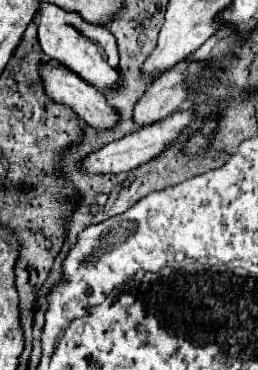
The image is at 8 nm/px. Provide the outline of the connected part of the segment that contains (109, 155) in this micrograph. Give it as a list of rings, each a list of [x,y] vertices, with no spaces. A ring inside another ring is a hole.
[[[178,111],[178,113],[172,113],[168,115],[166,119],[162,119],[160,123],[154,123],[152,127],[142,127],[118,141],[112,141],[108,145],[104,145],[102,149],[86,155],[84,159],[80,159],[78,167],[82,173],[86,175],[104,175],[104,173],[122,173],[122,171],[130,171],[134,167],[140,167],[142,163],[150,161],[152,157],[156,157],[170,141],[174,141],[178,137],[178,133],[190,125],[190,117],[192,113],[190,111]]]

